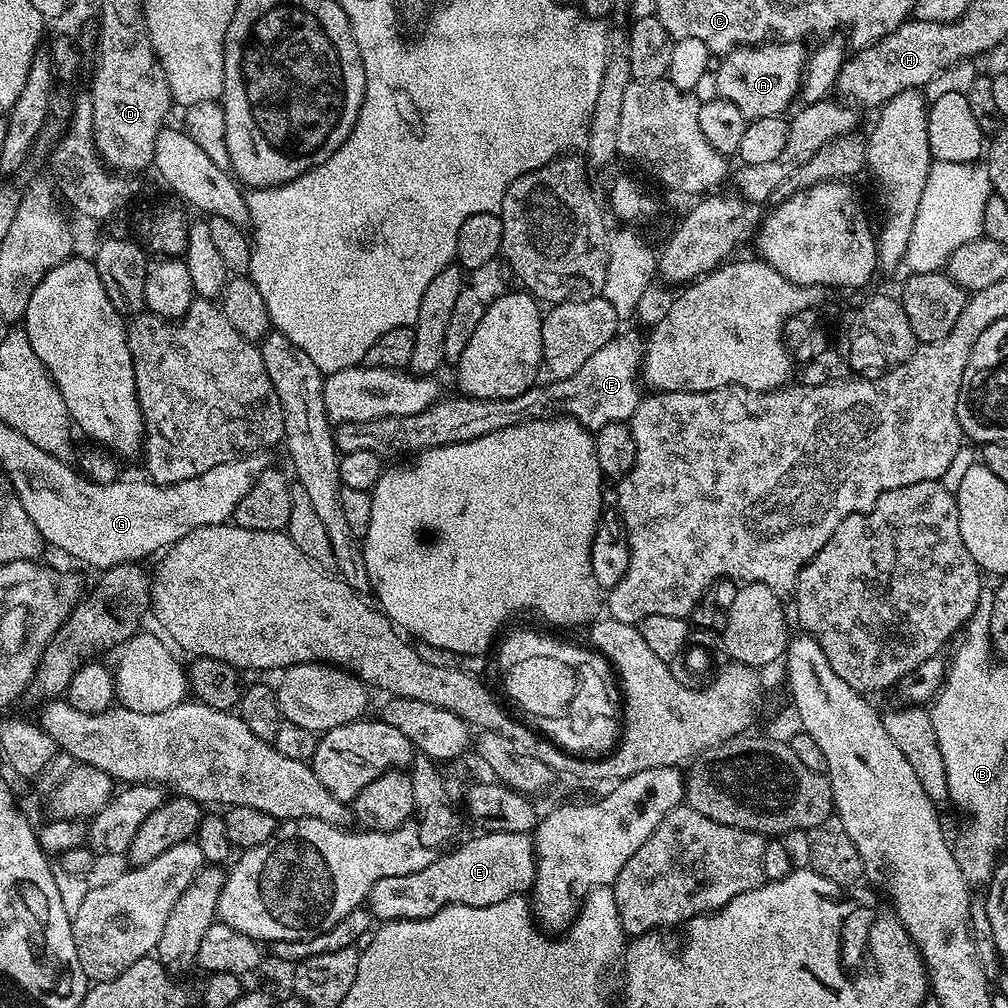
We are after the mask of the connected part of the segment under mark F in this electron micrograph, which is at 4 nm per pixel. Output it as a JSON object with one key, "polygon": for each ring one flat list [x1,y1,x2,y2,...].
{"polygon":[[621,331,613,340,606,342,606,346,602,346,602,350,597,350,595,354,591,356,587,362,579,368,574,374,570,374,570,378,565,380,557,380,555,382,548,382,545,388,541,386,534,386,530,390,526,390,522,394,518,394,514,398,474,398,473,396,466,396,463,394,456,394,453,400,447,400,447,398,441,398,436,401,435,404,431,404,426,410,422,410,418,414,413,416,387,416,386,418,378,418,377,420,371,420,370,422,362,422,361,424,342,424,335,429,334,435,336,438,336,447,341,453,349,452,350,450,370,450,374,454,378,454,382,458,389,458,388,456,400,456,396,458,404,458,409,454,415,454,418,452,425,452,431,448,441,448,442,446,450,446,451,444,461,444,462,442,470,442,474,438,482,438,486,434,494,434,494,430,506,430,506,426,518,426,523,420,535,420,537,418,548,418,553,414,564,413,572,417,573,420,578,421,583,428,589,430,595,430,602,426,610,426,610,422,618,422,619,424,631,421,634,410,640,405,642,399,642,365,644,363,644,341,643,335,639,336,636,332,624,332]]}

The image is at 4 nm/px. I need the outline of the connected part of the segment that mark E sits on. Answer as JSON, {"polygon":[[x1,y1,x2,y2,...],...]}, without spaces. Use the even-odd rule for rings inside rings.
{"polygon":[[481,831,479,835,449,856,437,855,426,870,374,882,366,901,368,911,380,922,425,920,451,904,481,908,527,893,536,881,535,839,526,833]]}

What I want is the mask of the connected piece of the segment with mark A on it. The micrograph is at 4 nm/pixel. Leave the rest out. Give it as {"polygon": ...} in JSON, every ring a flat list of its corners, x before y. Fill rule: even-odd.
{"polygon":[[780,40,733,48,721,59,724,61,716,72,715,95,734,102,749,121,787,113,804,82,805,64,810,55,809,49,804,49,804,46,799,40]]}

